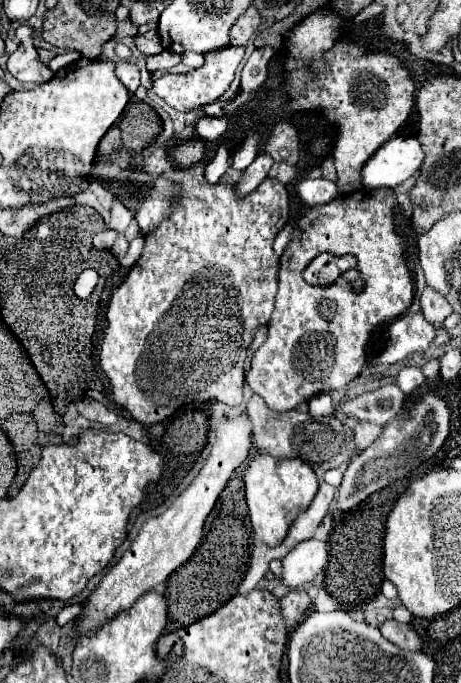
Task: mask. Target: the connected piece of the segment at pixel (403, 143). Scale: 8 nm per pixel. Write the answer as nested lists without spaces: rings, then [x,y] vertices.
[[[393,136],[367,160],[361,172],[361,184],[365,188],[395,188],[411,178],[425,154],[415,138]]]

